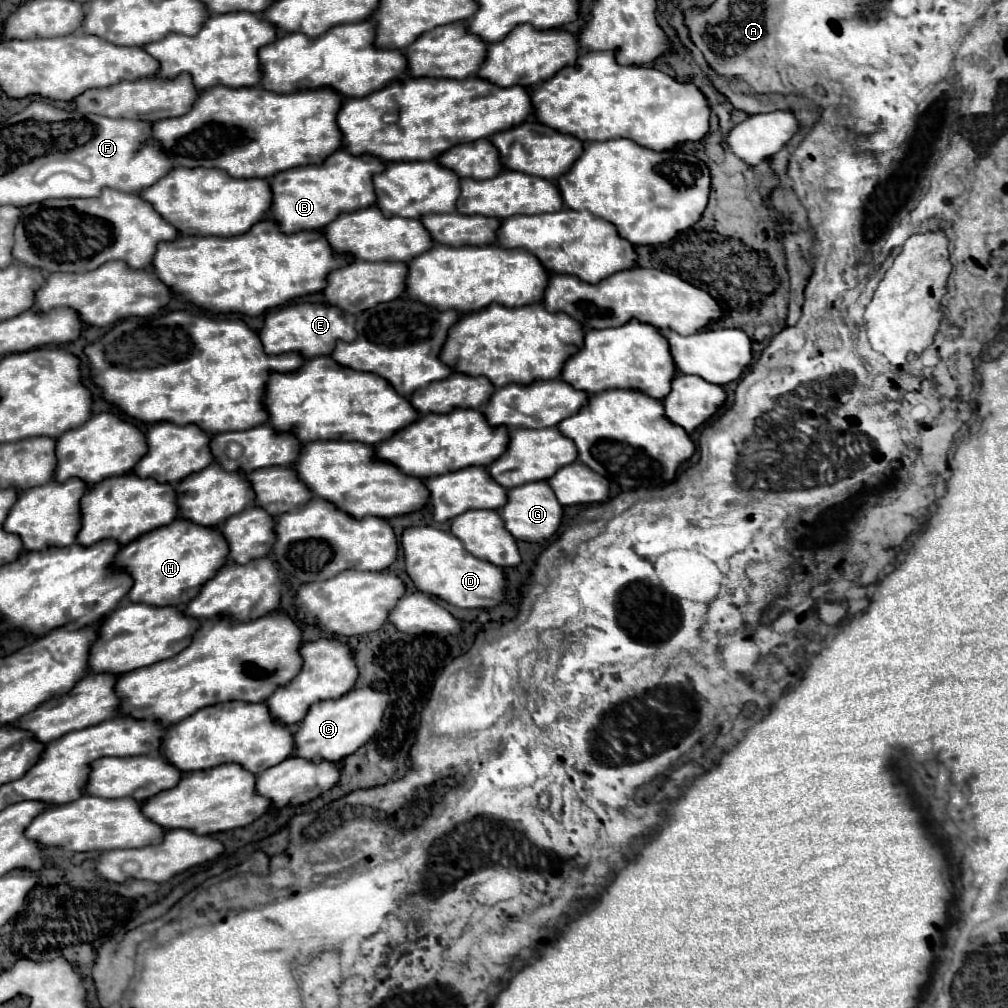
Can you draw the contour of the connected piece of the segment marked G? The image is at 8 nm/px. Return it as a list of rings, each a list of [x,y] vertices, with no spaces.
[[[534,481],[534,483],[520,485],[520,487],[512,487],[506,491],[506,497],[508,501],[504,507],[498,509],[498,515],[502,517],[506,531],[514,539],[544,541],[556,533],[560,519],[562,519],[562,507],[546,481]]]

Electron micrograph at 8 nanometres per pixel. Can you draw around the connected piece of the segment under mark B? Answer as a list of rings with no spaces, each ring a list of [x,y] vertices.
[[[338,149],[320,165],[306,165],[276,173],[270,181],[274,189],[274,205],[270,205],[272,219],[278,221],[282,233],[322,229],[334,221],[340,213],[358,211],[374,205],[374,185],[372,175],[384,171],[384,163],[370,155],[350,155],[344,149]]]

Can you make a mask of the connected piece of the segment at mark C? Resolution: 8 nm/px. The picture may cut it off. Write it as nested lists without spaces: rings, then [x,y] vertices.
[[[378,685],[376,689],[370,687],[352,689],[350,693],[342,695],[336,701],[314,703],[294,733],[294,755],[314,763],[342,761],[344,757],[358,751],[380,729],[386,701],[388,701],[386,687]]]

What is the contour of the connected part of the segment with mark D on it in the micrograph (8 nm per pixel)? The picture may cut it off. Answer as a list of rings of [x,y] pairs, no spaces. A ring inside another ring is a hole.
[[[430,525],[406,527],[400,545],[404,551],[406,573],[422,593],[440,597],[442,601],[454,607],[470,607],[470,609],[494,607],[504,599],[506,579],[502,569],[474,557],[452,533],[434,529]]]

